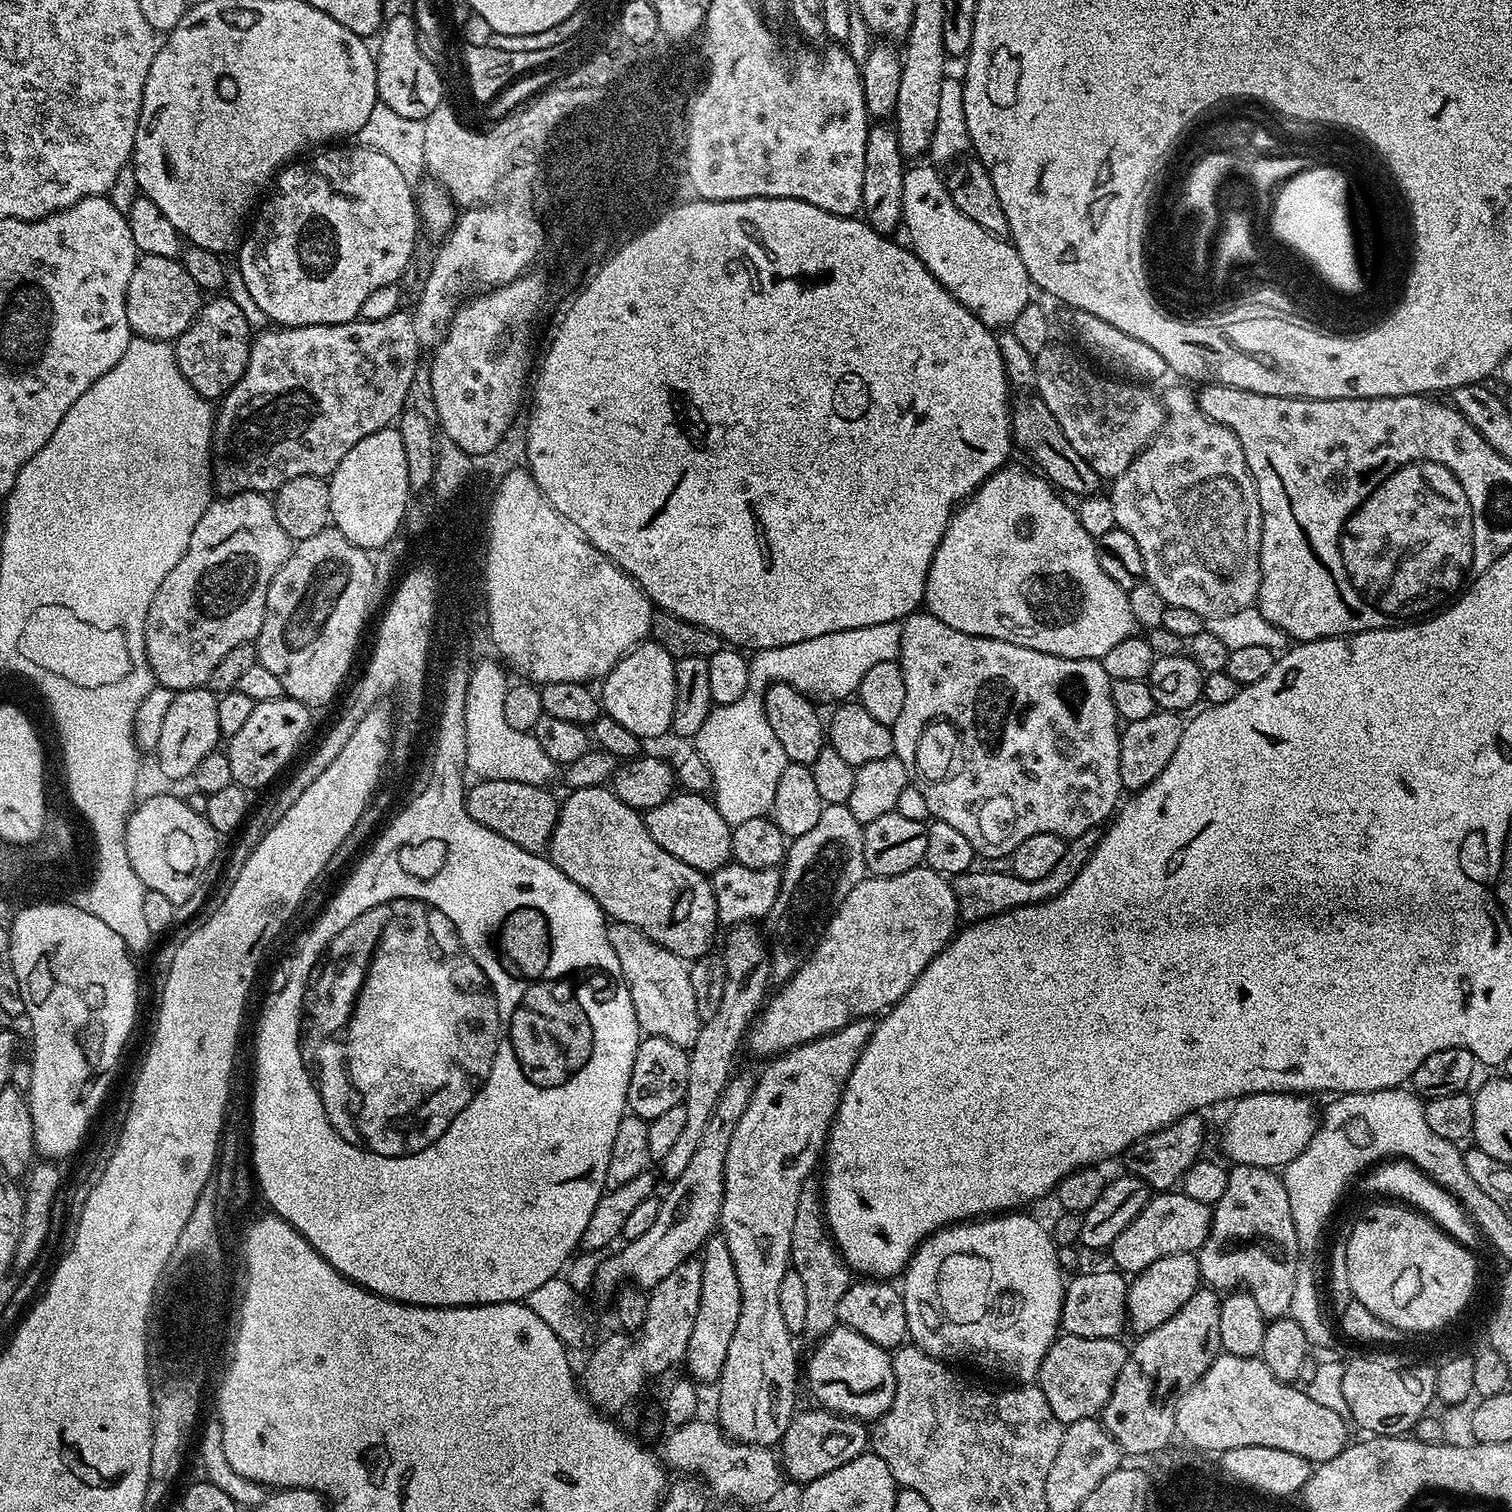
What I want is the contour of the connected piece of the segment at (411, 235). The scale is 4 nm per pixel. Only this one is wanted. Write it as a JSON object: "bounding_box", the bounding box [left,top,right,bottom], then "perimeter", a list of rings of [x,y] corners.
{"bounding_box":[238,146,418,328],"perimeter":[[[328,146],[320,150],[325,150],[325,152],[318,153],[313,160],[301,159],[299,162],[289,163],[280,169],[271,185],[273,188],[268,201],[261,206],[260,213],[257,214],[256,221],[252,224],[252,229],[249,232],[247,229],[246,235],[240,241],[238,267],[246,282],[246,290],[250,290],[250,298],[258,302],[258,310],[262,310],[265,317],[276,326],[297,328],[303,324],[345,324],[347,320],[357,319],[362,310],[362,302],[366,302],[366,298],[370,298],[370,294],[374,294],[378,286],[395,284],[401,279],[399,276],[407,270],[408,263],[412,260],[412,251],[416,248],[416,228],[418,232],[416,197],[414,188],[407,184],[398,166],[376,149],[365,146],[332,147],[336,146]]]}

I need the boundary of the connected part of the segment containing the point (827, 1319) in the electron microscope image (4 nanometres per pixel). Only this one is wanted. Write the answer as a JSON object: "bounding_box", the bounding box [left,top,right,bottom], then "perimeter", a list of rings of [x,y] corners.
{"bounding_box":[791,1186,854,1334],"perimeter":[[[805,1186],[798,1198],[798,1210],[794,1214],[794,1234],[792,1235],[791,1263],[798,1274],[802,1274],[802,1283],[806,1286],[806,1320],[808,1328],[817,1334],[830,1333],[837,1327],[840,1315],[838,1306],[842,1294],[846,1294],[854,1276],[844,1257],[840,1255],[824,1219],[822,1192],[819,1187]]]}

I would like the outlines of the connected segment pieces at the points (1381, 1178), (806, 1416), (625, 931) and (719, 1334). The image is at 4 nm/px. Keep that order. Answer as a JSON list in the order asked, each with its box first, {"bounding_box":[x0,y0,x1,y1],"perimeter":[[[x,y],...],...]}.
[{"bounding_box":[1362,1158,1482,1250],"perimeter":[[[1399,1158],[1371,1167],[1362,1178],[1365,1188],[1372,1194],[1380,1194],[1382,1198],[1397,1200],[1410,1205],[1413,1209],[1428,1216],[1433,1223],[1439,1225],[1441,1229],[1452,1239],[1458,1241],[1464,1247],[1472,1250],[1474,1246],[1481,1244],[1482,1237],[1479,1229],[1471,1221],[1464,1208],[1457,1202],[1456,1198],[1437,1186],[1424,1172],[1412,1163],[1412,1161]]]},{"bounding_box":[782,1406,870,1486],"perimeter":[[[812,1406],[809,1412],[804,1410],[797,1411],[793,1416],[790,1426],[786,1430],[782,1441],[782,1468],[792,1480],[797,1480],[800,1486],[809,1484],[814,1478],[822,1478],[822,1474],[830,1474],[830,1470],[838,1470],[838,1466],[842,1466],[846,1462],[850,1462],[854,1458],[865,1455],[867,1446],[870,1444],[870,1432],[866,1429],[865,1421],[856,1420],[852,1416],[841,1416],[838,1412],[830,1412],[819,1406]]]},{"bounding_box":[608,923,702,1050],"perimeter":[[[609,923],[608,937],[618,954],[641,1033],[666,1038],[666,1042],[674,1042],[685,1050],[691,1049],[700,1033],[702,1021],[694,1003],[694,990],[690,986],[689,965],[629,924]]]},{"bounding_box":[687,1235,742,1385],"perimeter":[[[723,1235],[709,1236],[702,1249],[702,1294],[698,1314],[694,1322],[694,1330],[688,1343],[687,1375],[697,1385],[712,1384],[719,1381],[724,1363],[726,1350],[730,1350],[730,1338],[734,1338],[734,1326],[738,1326],[738,1314],[742,1314],[742,1290],[738,1286],[738,1274],[734,1268],[734,1258],[726,1246]]]}]

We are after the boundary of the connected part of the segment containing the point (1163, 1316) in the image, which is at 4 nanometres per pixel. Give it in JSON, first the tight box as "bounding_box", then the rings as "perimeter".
{"bounding_box":[1127,1252,1201,1334],"perimeter":[[[1178,1252],[1159,1258],[1152,1265],[1146,1266],[1143,1272],[1135,1273],[1134,1279],[1128,1285],[1127,1323],[1136,1334],[1162,1326],[1162,1322],[1170,1319],[1179,1308],[1186,1306],[1186,1302],[1201,1284],[1200,1262],[1193,1253]]]}

